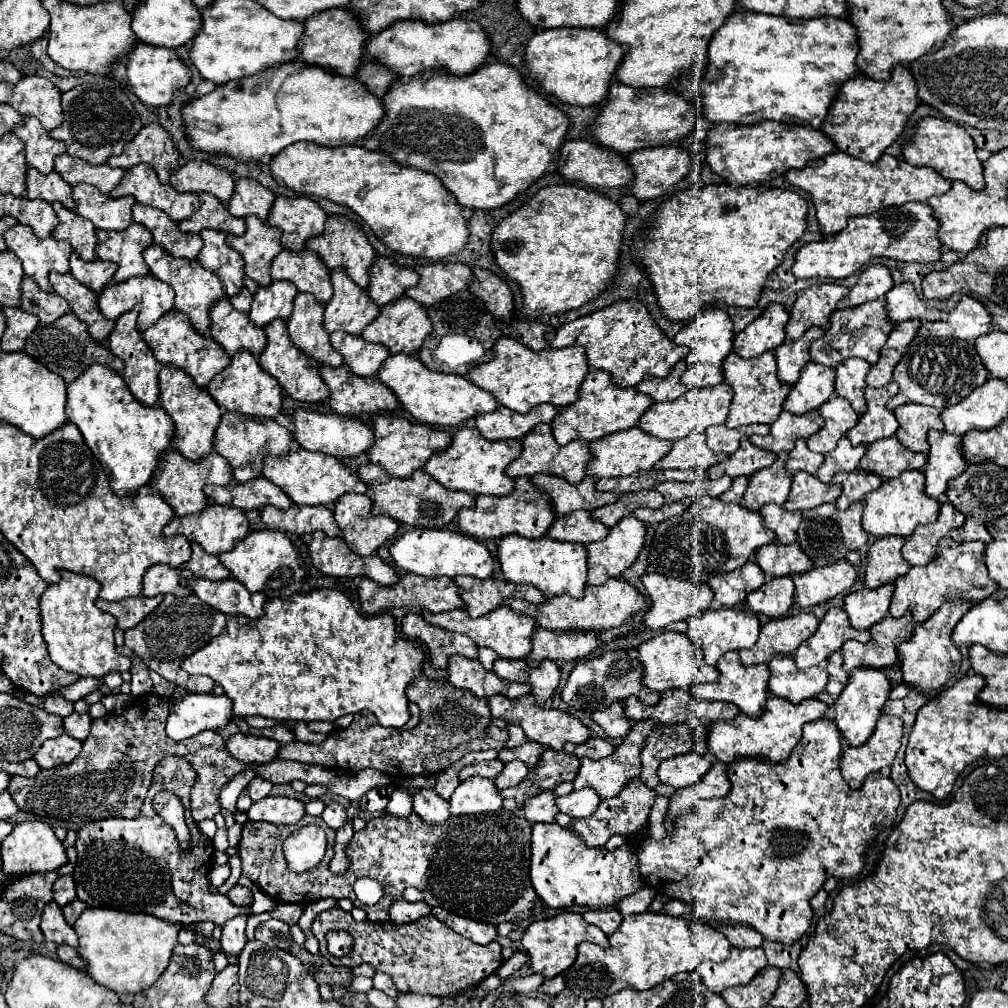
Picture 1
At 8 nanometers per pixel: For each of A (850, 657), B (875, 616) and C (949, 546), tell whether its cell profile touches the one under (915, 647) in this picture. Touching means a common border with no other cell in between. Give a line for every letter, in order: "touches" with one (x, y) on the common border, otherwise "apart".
A: touches (903, 642)
B: apart
C: touches (941, 604)

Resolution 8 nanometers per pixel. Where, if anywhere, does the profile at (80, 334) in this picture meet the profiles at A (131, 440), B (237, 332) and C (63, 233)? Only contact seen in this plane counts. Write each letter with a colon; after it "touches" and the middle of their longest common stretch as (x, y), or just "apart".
A: touches (92, 365)
B: apart
C: apart

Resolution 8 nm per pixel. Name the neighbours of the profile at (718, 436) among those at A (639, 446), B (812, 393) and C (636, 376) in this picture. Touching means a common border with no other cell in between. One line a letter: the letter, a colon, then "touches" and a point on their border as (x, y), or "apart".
A: apart
B: apart
C: apart

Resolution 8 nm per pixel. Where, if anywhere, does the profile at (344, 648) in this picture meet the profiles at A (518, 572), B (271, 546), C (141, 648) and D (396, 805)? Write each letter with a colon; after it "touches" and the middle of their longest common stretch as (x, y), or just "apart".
A: apart
B: touches (286, 597)
C: touches (198, 649)
D: apart

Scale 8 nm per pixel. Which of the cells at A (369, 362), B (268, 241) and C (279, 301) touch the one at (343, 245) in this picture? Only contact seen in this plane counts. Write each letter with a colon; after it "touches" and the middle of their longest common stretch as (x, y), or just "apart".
A: apart
B: apart
C: apart

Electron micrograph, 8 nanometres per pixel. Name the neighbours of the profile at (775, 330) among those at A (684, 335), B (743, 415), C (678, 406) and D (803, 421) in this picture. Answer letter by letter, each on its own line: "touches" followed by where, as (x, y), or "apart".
A: touches (732, 343)
B: touches (751, 357)
C: apart
D: apart

